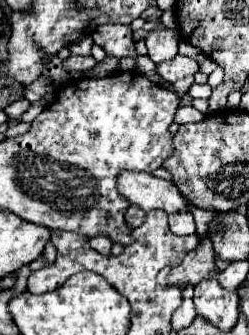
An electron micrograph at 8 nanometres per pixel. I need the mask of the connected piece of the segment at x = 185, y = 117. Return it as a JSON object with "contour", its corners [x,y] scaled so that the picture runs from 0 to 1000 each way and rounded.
{"contour":[[[719,316],[711,340],[703,340],[703,364],[719,364],[719,370],[807,364],[807,358],[823,358],[823,352],[831,352],[831,340],[799,334],[799,328],[791,328],[791,322],[775,322],[775,316]]]}

